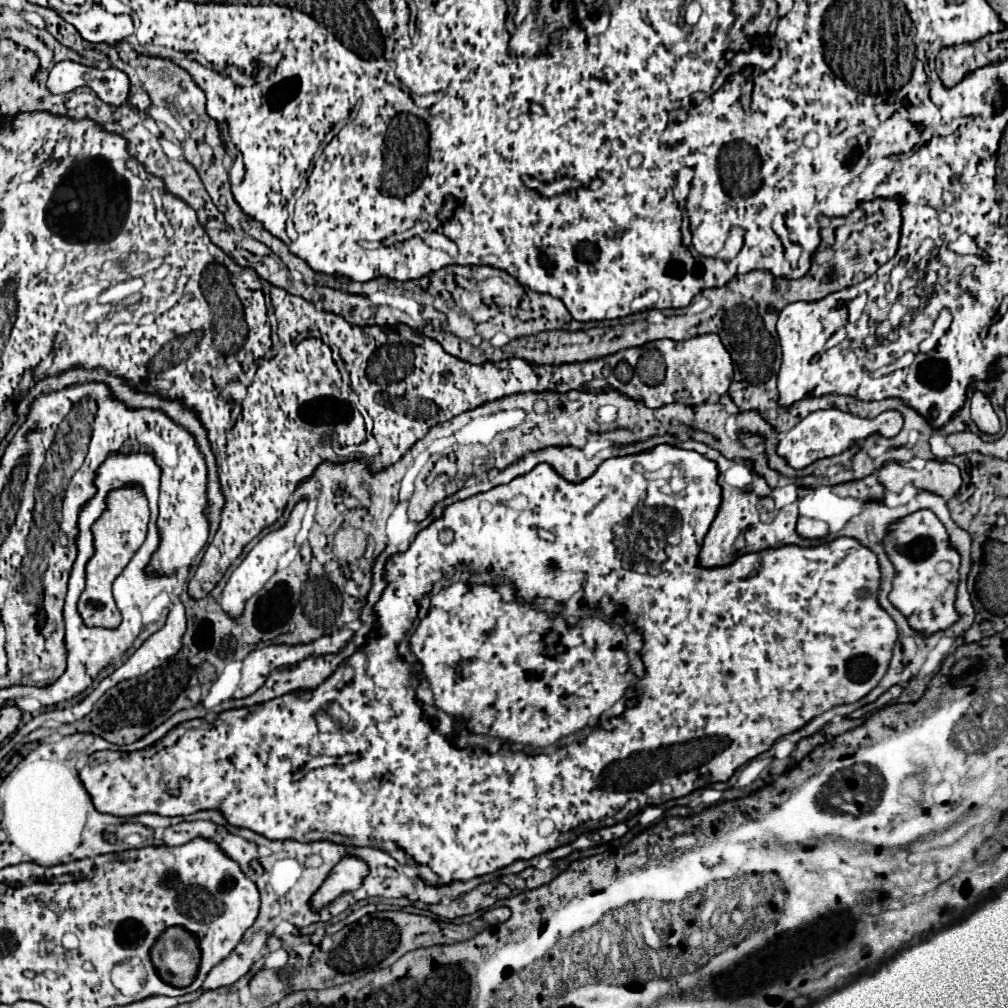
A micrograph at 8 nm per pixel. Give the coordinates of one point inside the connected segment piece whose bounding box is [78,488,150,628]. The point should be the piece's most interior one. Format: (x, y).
(120, 532)

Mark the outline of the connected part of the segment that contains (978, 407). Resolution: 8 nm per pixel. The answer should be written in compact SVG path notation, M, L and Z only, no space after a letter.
M974 392L972 396L972 420L984 434L996 434L1000 432L1000 420L990 404L990 400L982 392Z

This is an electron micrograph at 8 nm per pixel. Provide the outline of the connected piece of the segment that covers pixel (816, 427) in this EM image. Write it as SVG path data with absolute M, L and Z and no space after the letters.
M838 408L818 410L818 412L812 412L810 416L806 416L802 422L798 422L788 434L784 434L778 440L776 452L778 452L778 456L782 456L786 460L786 464L790 464L796 470L802 470L820 458L830 458L830 456L846 452L850 446L864 442L868 436L880 434L884 438L892 438L902 430L902 422L904 422L902 416L894 410L882 412L872 420L858 418L858 416L842 412Z

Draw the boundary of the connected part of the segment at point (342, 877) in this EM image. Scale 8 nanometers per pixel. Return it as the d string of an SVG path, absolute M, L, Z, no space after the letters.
M354 856L342 858L342 862L338 864L338 868L334 868L326 884L322 884L322 888L314 894L314 900L312 900L314 908L324 908L326 904L330 904L330 900L340 896L342 892L358 888L364 876L366 876L366 864L362 864L362 860Z

